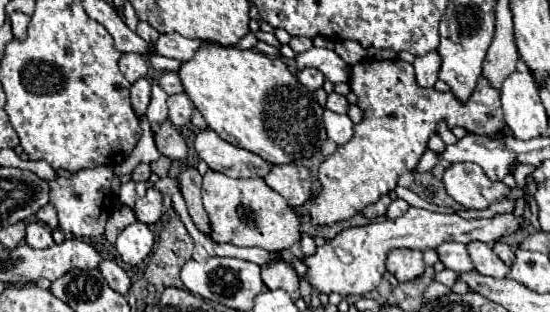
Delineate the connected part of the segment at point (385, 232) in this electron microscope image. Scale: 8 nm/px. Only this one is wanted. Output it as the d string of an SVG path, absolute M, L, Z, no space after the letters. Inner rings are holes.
M409 208L403 216L395 220L383 220L383 222L373 222L367 226L343 230L325 246L317 248L313 256L303 258L303 262L307 266L307 278L317 292L325 292L325 294L337 292L341 296L367 294L381 282L385 274L385 256L391 248L425 250L425 248L437 248L441 246L441 242L491 244L491 242L501 240L503 236L515 234L521 228L525 228L525 220L523 216L517 216L515 212L497 214L493 218L465 220L457 214L439 214L439 212L429 212L423 208Z

